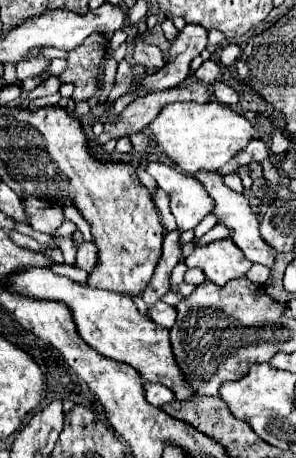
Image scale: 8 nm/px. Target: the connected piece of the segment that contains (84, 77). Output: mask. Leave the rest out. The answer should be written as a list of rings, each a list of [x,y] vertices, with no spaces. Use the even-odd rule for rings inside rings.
[[[102,32],[90,34],[82,46],[68,52],[68,66],[58,76],[62,84],[74,84],[74,102],[88,102],[100,90],[100,62],[106,54],[108,40]]]

